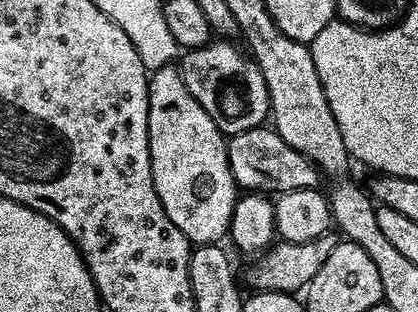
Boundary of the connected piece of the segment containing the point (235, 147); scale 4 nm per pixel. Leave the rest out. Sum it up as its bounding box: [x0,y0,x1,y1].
[226,125,320,193]

